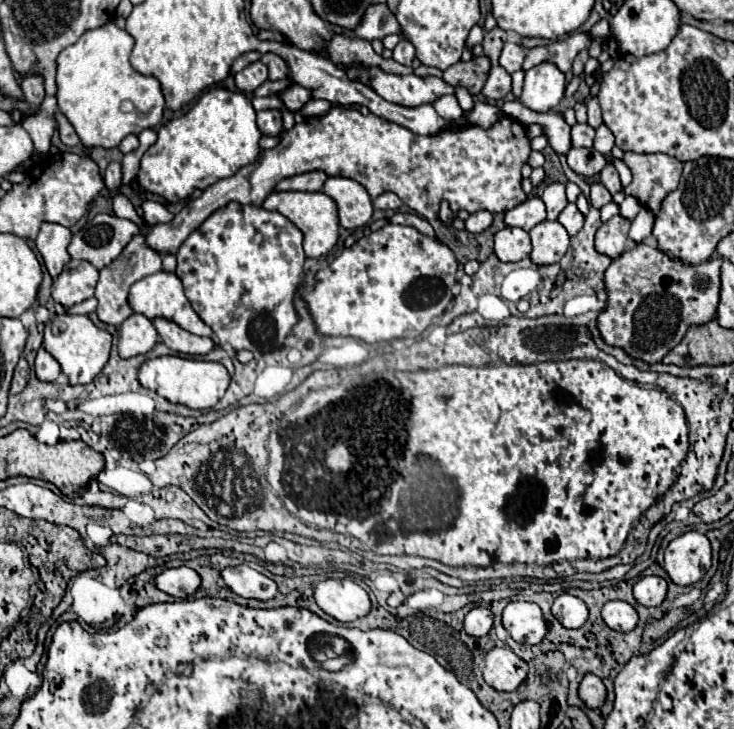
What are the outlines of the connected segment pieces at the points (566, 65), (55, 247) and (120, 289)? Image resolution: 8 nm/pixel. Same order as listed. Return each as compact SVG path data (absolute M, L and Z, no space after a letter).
M575 31L561 41L553 41L549 45L529 49L527 59L523 63L523 69L527 71L527 69L531 69L543 61L553 61L563 73L567 73L567 71L571 71L571 63L577 57L577 53L583 49L589 49L591 41L593 41L593 37L589 31L585 31L585 33Z
M45 221L39 229L39 235L37 235L35 243L37 243L37 249L43 257L43 263L45 263L47 271L53 279L71 261L71 257L67 253L69 241L71 241L71 229L67 229L63 225Z
M135 235L127 245L125 249L121 251L121 255L107 267L103 267L99 273L101 273L101 279L97 283L97 289L95 289L95 299L99 301L97 305L97 317L103 321L103 323L109 323L109 325L115 325L119 327L131 313L131 305L129 305L129 287L147 277L147 275L153 275L161 271L161 253L151 249L145 241L143 235Z

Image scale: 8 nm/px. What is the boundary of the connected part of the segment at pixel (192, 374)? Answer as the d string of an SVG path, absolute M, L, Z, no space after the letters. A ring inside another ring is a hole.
M167 355L167 357L147 359L139 367L139 383L143 387L159 393L161 397L169 399L171 403L181 403L181 405L187 405L193 409L211 409L225 395L225 391L231 383L231 377L221 363Z

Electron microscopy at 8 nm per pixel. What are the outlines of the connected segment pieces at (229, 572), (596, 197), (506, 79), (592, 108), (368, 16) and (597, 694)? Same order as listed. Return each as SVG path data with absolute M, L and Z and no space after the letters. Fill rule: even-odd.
M247 565L223 569L221 579L239 597L247 597L247 599L253 597L253 599L267 601L267 599L275 597L275 593L277 593L275 581L271 581L269 577L265 577L263 573L247 567Z
M593 183L591 185L591 195L589 195L589 203L597 209L601 209L603 205L607 205L611 201L611 193L601 185L601 183Z
M495 65L487 77L483 95L491 101L503 101L509 93L511 93L511 75L501 65Z
M591 97L589 103L587 104L587 123L594 129L597 129L601 124L603 124L601 109L598 101L598 97Z
M371 5L365 11L365 21L361 21L361 25L353 33L359 39L373 41L373 39L383 39L385 35L391 35L391 33L401 35L401 29L395 15L389 13L387 5Z
M587 675L579 685L579 697L587 703L587 707L599 707L605 701L605 685L599 677Z

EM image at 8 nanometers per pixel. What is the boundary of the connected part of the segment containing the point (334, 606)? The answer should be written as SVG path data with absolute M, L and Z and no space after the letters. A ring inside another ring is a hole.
M325 579L317 583L315 601L327 615L341 623L355 621L371 609L367 591L351 579Z

